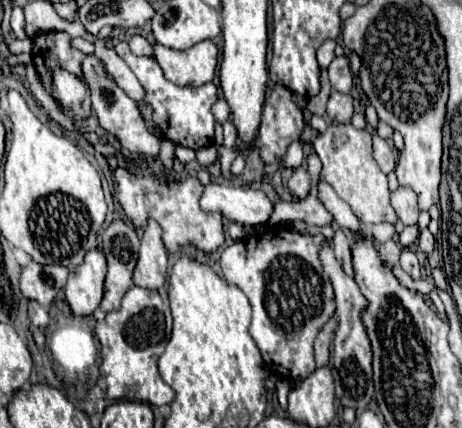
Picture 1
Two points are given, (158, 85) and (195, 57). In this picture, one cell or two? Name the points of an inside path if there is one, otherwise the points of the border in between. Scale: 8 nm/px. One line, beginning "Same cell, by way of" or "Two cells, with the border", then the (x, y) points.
Two cells, with the border (153, 57), (160, 65), (164, 76), (178, 86), (198, 87), (213, 81)

